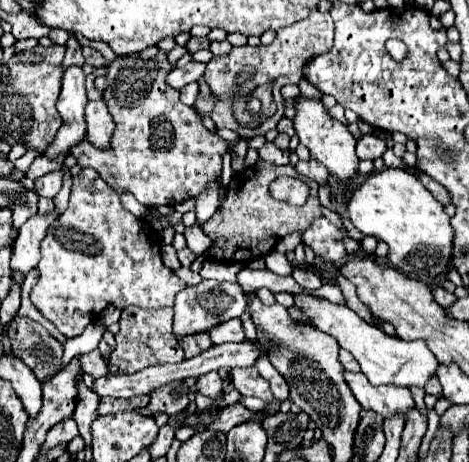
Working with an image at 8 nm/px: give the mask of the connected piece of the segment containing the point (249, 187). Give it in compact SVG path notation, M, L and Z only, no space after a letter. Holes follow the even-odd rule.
M257 161L255 167L243 169L241 173L233 175L229 187L227 187L227 199L223 203L223 207L203 225L205 235L209 235L213 239L213 247L207 251L211 257L221 259L221 261L251 261L257 257L267 255L275 243L293 233L293 231L305 231L317 217L321 217L321 205L317 199L317 189L319 185L307 177L303 177L303 181L309 185L311 193L309 199L305 201L305 205L297 207L291 203L283 203L277 201L269 195L269 183L275 181L277 177L287 175L287 177L297 177L297 171L293 169L293 165L271 165L265 161ZM235 253L249 253L249 255L235 255Z

